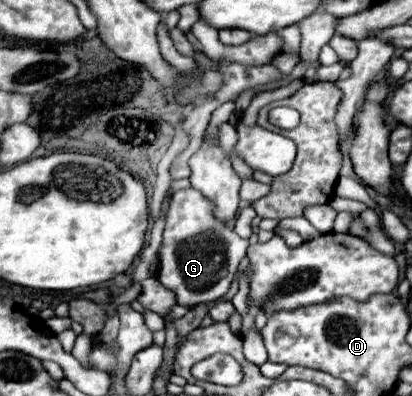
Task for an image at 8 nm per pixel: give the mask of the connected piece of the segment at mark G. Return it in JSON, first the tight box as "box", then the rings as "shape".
{"box":[158,189,248,307],"shape":[[[180,189],[172,195],[166,213],[158,281],[176,293],[178,305],[196,307],[200,303],[214,303],[228,291],[246,249],[248,239],[240,239],[230,225],[214,221],[210,217],[210,203],[198,191]]]}

